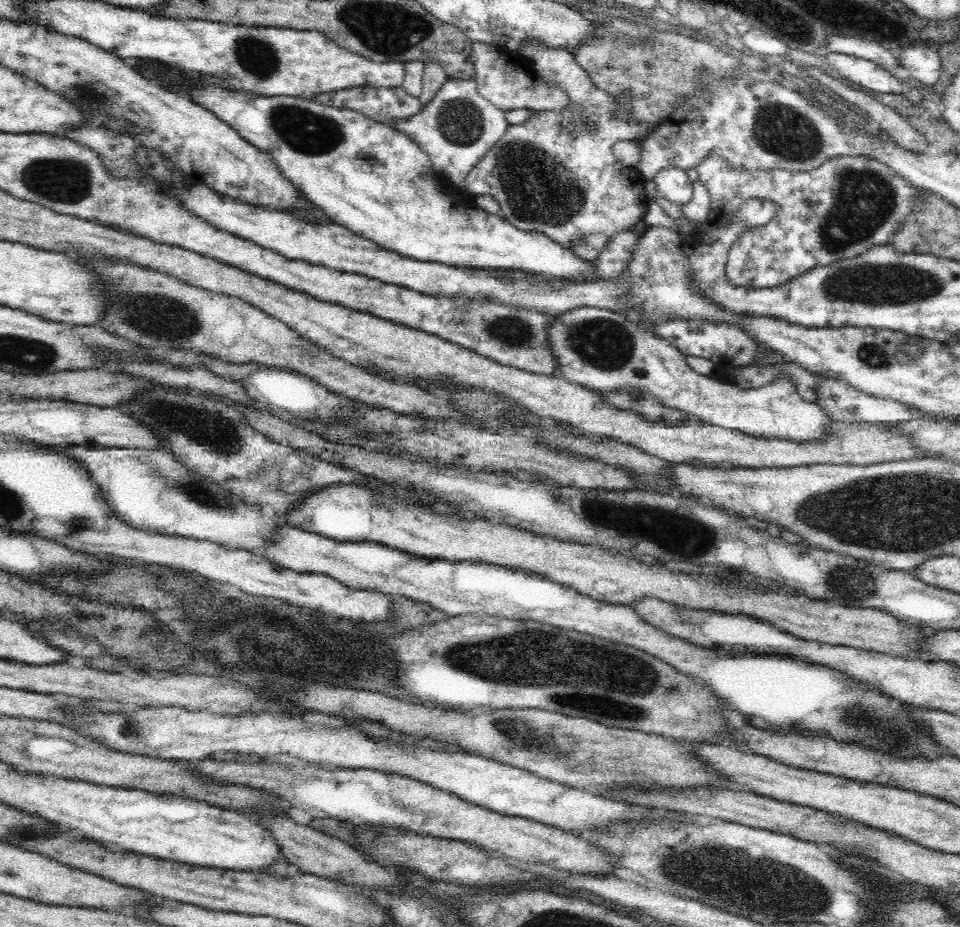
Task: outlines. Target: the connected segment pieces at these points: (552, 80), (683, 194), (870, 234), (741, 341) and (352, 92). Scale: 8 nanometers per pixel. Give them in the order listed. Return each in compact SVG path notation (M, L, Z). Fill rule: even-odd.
M530 38L524 40L516 48L516 52L532 63L532 68L543 82L564 92L568 96L568 104L560 110L532 111L522 124L509 125L496 144L488 149L468 173L464 189L478 198L494 197L501 206L502 218L516 228L544 234L580 258L593 262L604 252L616 234L640 222L652 208L644 190L645 178L637 167L625 167L616 159L611 149L612 144L616 140L648 140L658 123L646 125L645 122L630 118L629 115L638 113L638 108L635 105L628 106L596 88L588 73L572 59L572 53L568 50L552 48L541 40ZM580 121L589 122L593 130L590 131L590 127L585 130L585 127L579 124ZM580 237L585 240L583 243L572 241Z
M666 166L653 178L657 184L659 196L680 206L686 204L693 194L693 182L688 178L686 170L679 166Z
M712 150L698 162L697 171L697 180L708 189L710 195L708 216L704 218L706 223L720 225L722 223L719 220L728 220L729 223L741 206L750 199L776 203L776 214L772 219L760 226L744 228L728 248L725 266L728 283L750 290L779 287L812 269L853 259L872 247L892 245L894 232L904 226L905 220L912 213L924 210L919 196L928 193L928 190L920 189L902 178L893 168L863 155L838 154L824 160L816 168L798 172L782 168L746 171L743 168L732 168L723 156Z
M672 319L656 323L653 327L646 327L663 336L686 356L707 358L723 372L733 367L746 366L752 362L752 358L756 358L758 354L764 354L767 350L766 347L756 343L756 340L750 339L742 329L732 325L708 323L702 320Z
M365 85L316 96L314 101L362 112L379 123L390 122L394 118L408 118L420 112L423 106L418 97L410 95L402 86L379 88Z

